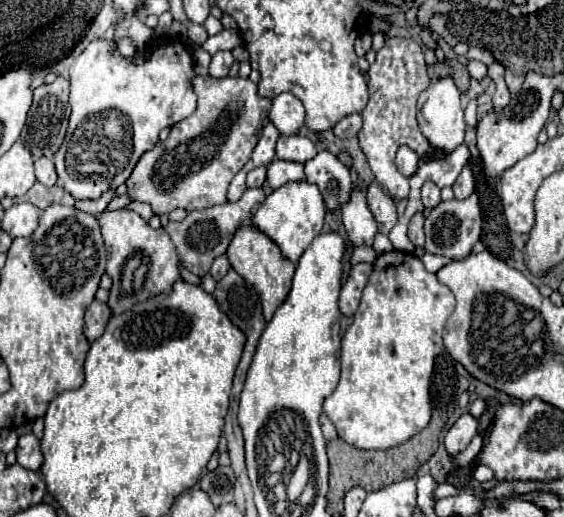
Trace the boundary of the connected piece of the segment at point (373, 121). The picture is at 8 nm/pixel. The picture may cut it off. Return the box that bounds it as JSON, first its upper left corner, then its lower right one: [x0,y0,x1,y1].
[358,38,430,200]

